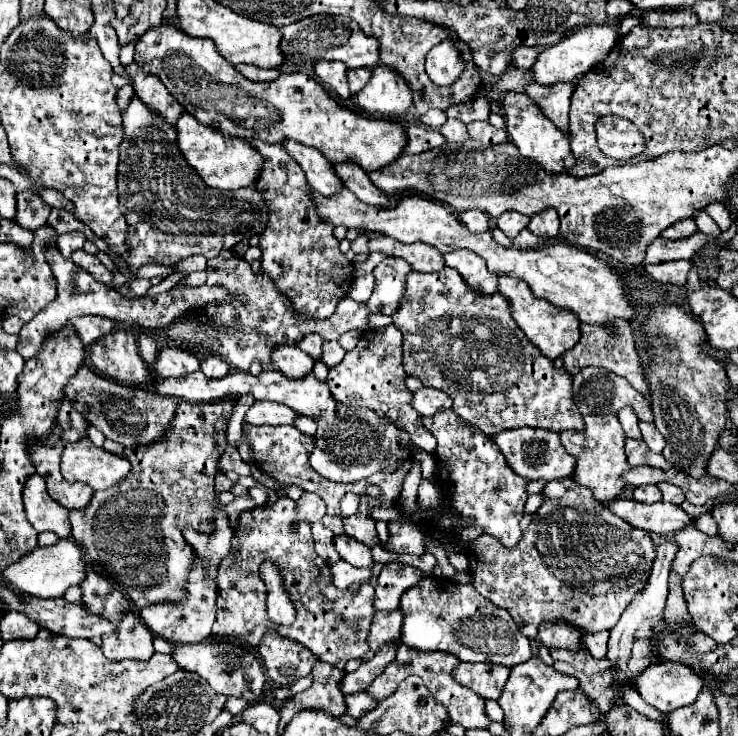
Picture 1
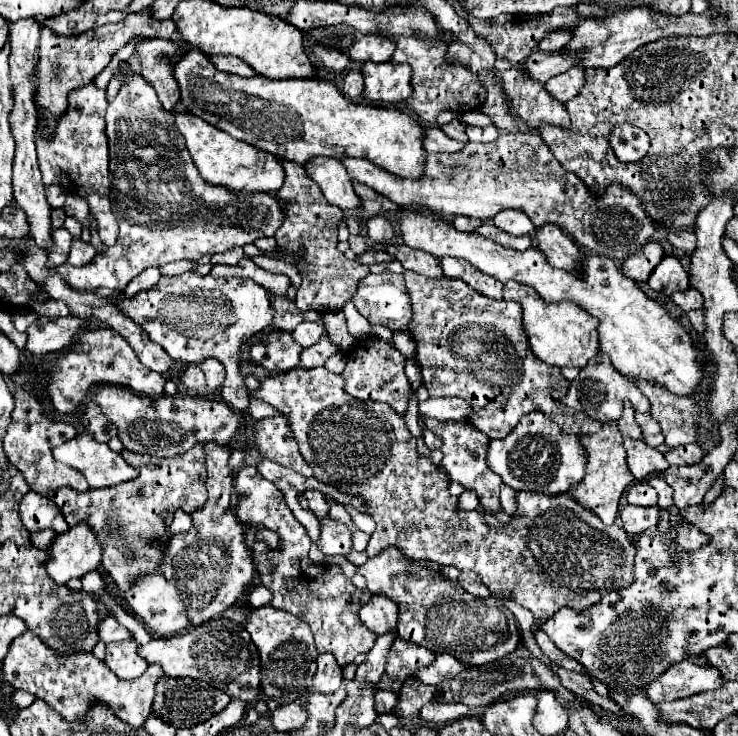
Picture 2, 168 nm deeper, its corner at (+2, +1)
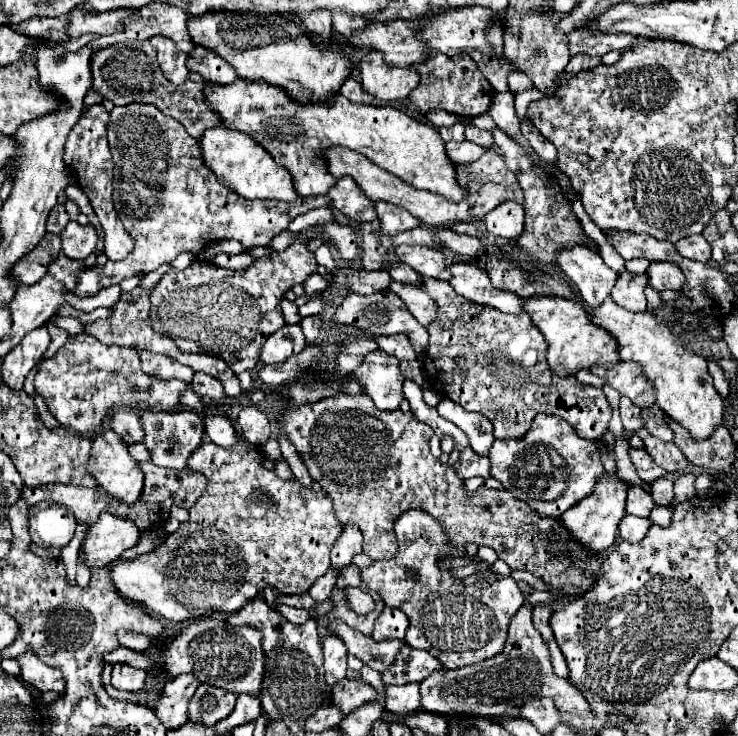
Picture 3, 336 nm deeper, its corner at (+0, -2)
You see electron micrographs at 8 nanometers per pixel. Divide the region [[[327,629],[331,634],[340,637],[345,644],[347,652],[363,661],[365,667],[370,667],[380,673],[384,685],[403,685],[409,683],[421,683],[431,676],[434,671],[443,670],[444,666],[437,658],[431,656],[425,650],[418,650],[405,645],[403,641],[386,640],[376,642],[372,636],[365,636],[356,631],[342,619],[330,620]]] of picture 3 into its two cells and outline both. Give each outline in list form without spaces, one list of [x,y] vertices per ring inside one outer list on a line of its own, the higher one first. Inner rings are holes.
[[[342,619],[330,620],[327,629],[331,634],[340,637],[345,644],[347,652],[363,661],[365,667],[378,672],[387,671],[391,667],[396,655],[399,655],[405,643],[398,640],[376,642],[372,636],[365,636],[356,631]]]
[[[403,646],[387,671],[379,672],[384,685],[403,685],[421,683],[434,671],[443,670],[444,666],[437,658],[425,650]]]

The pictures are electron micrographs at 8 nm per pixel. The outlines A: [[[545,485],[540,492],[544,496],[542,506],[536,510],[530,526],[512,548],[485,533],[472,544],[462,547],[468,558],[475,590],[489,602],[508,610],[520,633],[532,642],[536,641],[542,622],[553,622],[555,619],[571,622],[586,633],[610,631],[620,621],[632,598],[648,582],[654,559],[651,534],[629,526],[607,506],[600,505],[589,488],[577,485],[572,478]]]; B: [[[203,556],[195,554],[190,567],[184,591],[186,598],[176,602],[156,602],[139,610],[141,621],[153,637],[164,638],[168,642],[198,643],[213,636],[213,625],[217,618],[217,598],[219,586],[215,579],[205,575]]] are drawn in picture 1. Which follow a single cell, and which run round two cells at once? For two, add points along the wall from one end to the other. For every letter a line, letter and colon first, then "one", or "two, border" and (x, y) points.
A: one
B: one

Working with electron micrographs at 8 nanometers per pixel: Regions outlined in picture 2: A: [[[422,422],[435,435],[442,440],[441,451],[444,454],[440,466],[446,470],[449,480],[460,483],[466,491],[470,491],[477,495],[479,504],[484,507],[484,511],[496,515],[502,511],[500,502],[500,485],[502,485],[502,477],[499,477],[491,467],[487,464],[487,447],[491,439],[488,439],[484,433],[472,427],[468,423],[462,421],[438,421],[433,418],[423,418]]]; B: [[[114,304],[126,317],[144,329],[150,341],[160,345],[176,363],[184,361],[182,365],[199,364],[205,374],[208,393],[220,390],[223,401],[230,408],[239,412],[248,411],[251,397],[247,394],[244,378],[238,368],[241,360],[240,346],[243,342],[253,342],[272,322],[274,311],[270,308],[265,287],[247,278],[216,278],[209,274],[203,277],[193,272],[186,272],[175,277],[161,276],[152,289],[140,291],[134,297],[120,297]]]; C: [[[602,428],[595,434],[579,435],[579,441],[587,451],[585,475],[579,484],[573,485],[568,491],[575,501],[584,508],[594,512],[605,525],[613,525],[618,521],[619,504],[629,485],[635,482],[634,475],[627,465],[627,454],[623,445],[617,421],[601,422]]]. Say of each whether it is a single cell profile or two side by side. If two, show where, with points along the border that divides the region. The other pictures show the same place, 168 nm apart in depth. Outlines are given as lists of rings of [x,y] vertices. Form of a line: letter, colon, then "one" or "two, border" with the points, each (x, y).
A: one
B: two, border (198, 363), (204, 357), (215, 357), (223, 364), (225, 375), (224, 383), (220, 389)
C: one

